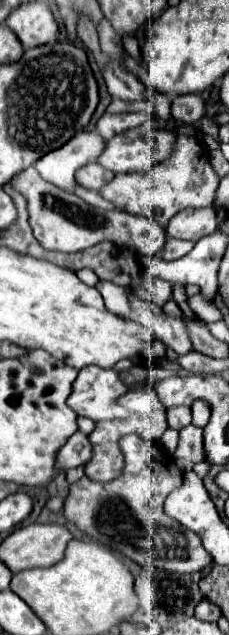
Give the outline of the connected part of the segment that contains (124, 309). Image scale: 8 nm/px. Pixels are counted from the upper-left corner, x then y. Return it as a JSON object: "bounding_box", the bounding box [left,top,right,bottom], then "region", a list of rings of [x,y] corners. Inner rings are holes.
{"bounding_box":[96,282,132,318],"region":[[[98,282],[96,288],[102,294],[104,304],[110,312],[114,312],[118,316],[124,316],[124,318],[132,316],[130,294],[128,294],[130,288],[128,286],[118,286],[118,284],[112,284],[112,282]]]}

